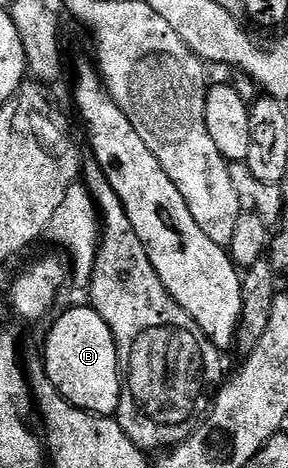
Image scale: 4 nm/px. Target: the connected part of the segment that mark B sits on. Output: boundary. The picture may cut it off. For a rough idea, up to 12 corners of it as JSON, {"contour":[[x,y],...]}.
{"contour":[[91,305],[57,317],[42,362],[54,389],[115,416],[122,386],[110,325]]}

